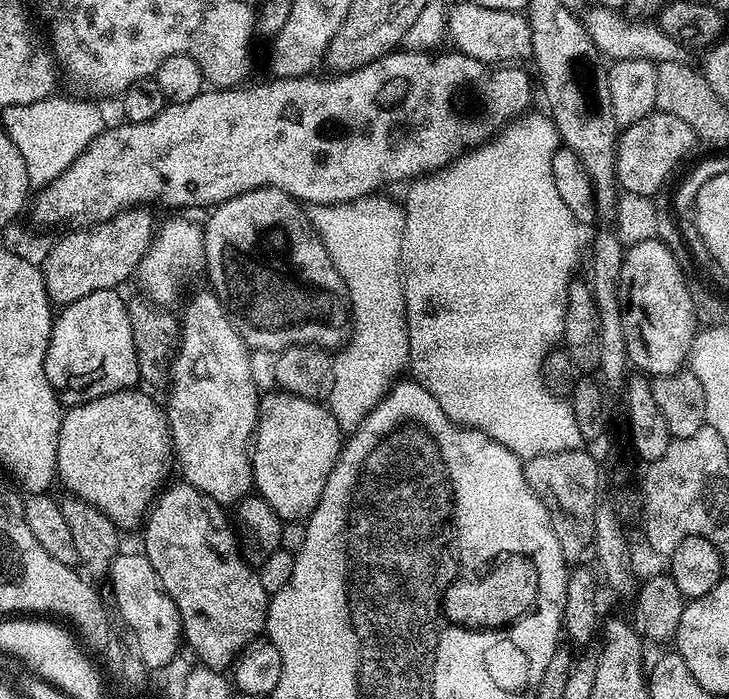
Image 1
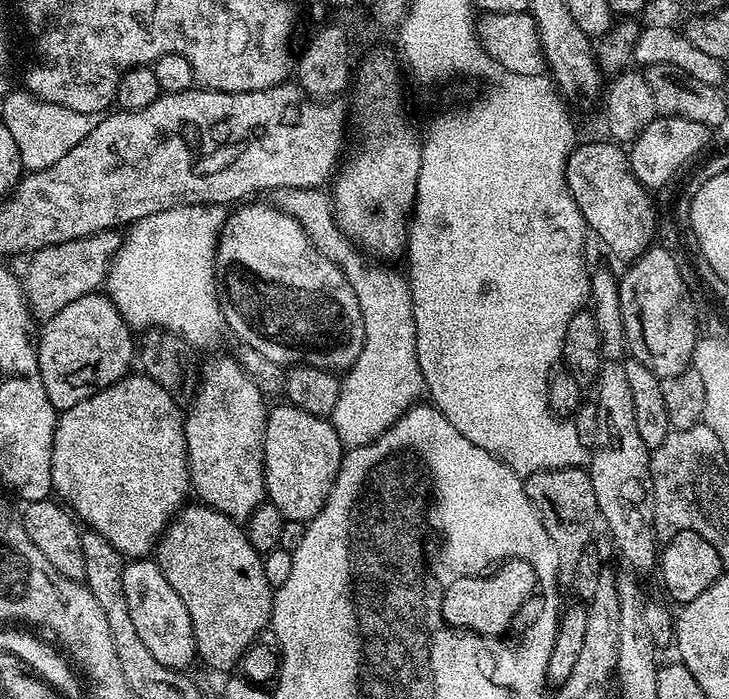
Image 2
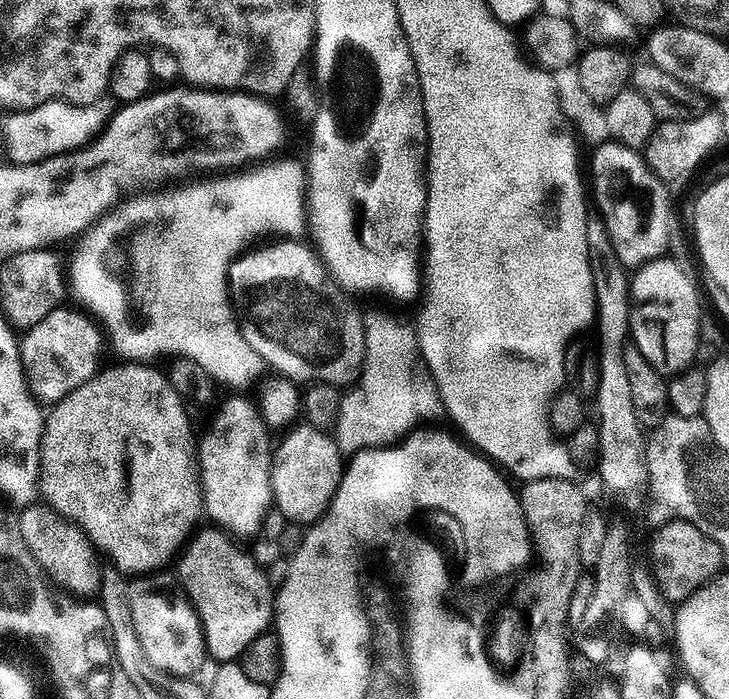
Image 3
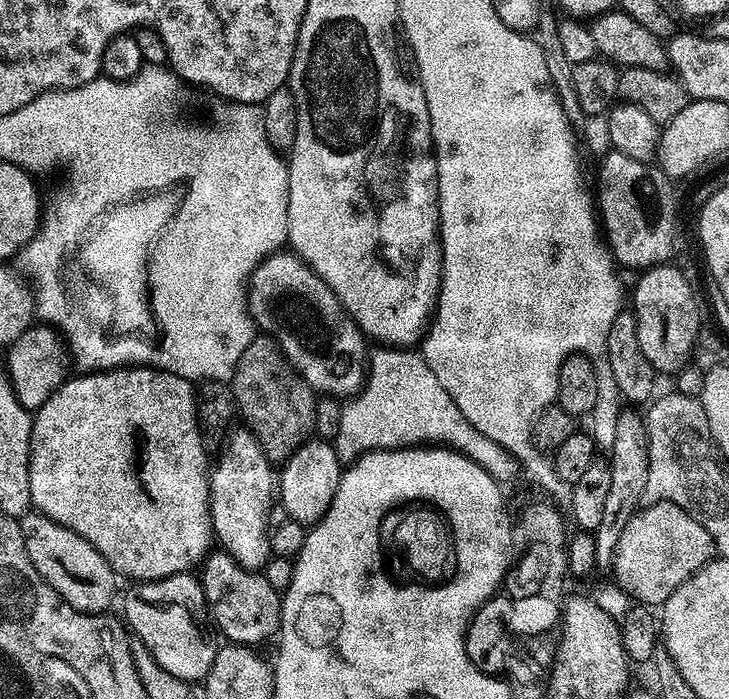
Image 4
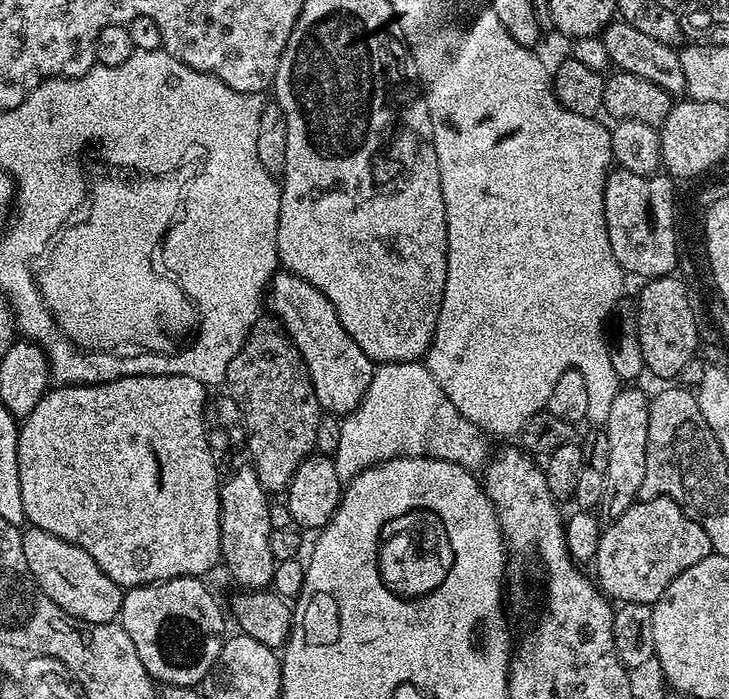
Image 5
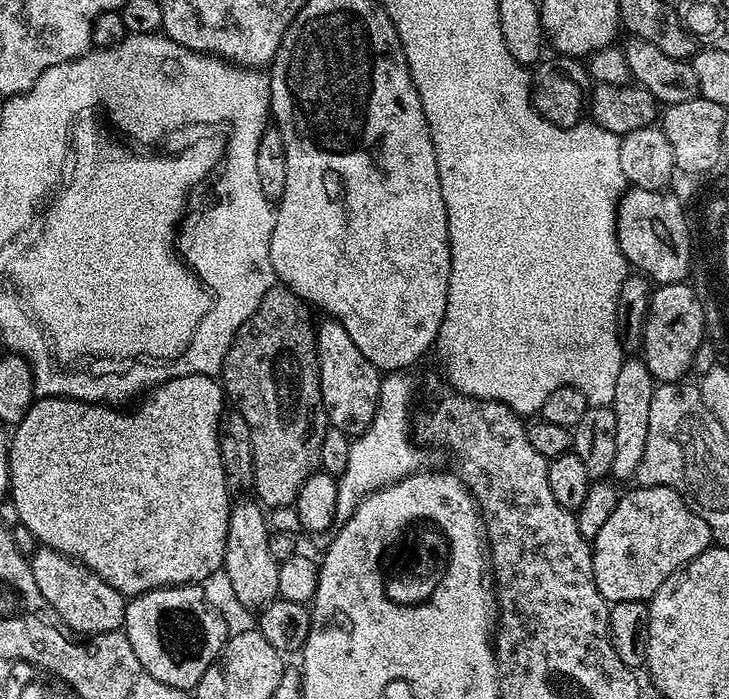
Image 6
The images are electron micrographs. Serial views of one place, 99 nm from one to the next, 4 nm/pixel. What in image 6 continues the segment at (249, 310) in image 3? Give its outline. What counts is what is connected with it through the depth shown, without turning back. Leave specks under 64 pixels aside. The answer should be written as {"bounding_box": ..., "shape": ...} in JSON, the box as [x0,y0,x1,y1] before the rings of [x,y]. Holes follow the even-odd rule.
{"bounding_box":[316,319,382,438],"shape":[[[334,319],[319,321],[316,333],[316,361],[320,367],[320,389],[329,425],[342,430],[349,438],[362,435],[374,422],[380,397],[382,373],[365,358],[362,350],[350,342],[350,334]]]}

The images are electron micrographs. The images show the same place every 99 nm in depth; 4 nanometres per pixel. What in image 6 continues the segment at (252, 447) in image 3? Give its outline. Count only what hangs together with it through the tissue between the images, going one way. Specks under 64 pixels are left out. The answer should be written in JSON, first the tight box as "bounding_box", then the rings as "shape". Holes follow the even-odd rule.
{"bounding_box":[223,499,279,610],"shape":[[[255,499],[233,503],[228,513],[228,533],[224,551],[223,575],[228,575],[232,596],[244,608],[259,610],[277,599],[279,563],[270,554],[270,529],[265,509]]]}

